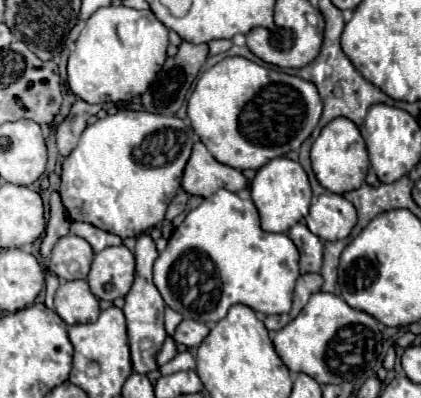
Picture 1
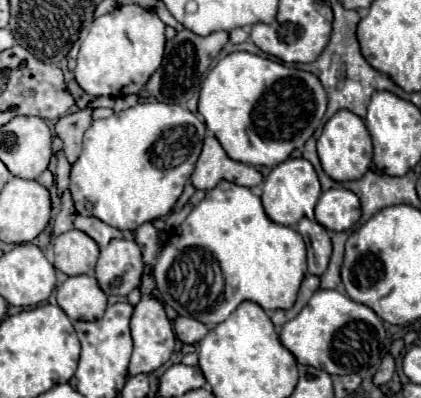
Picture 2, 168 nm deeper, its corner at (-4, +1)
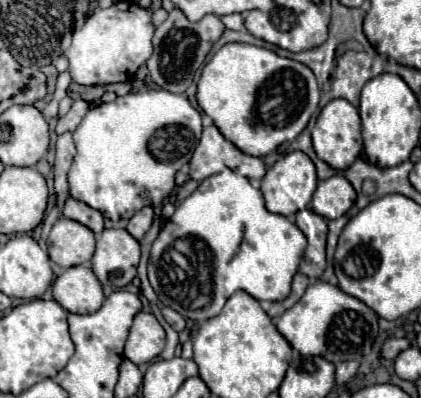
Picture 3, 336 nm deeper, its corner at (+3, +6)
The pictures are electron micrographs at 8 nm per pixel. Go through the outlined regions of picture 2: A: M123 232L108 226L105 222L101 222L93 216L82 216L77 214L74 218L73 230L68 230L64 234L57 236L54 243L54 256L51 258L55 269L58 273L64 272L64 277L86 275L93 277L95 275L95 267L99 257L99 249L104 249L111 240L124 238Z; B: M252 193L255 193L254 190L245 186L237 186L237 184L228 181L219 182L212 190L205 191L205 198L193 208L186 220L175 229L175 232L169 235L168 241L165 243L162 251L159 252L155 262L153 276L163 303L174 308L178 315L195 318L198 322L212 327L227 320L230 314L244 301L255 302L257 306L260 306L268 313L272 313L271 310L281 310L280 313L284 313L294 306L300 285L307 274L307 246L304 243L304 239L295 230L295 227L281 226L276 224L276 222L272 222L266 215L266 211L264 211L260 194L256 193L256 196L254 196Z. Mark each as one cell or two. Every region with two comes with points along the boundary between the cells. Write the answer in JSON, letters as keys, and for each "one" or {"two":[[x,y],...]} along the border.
{"A":{"two":[[73,229],[83,231],[99,248]]},"B":"one"}

